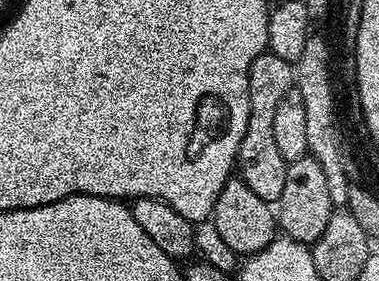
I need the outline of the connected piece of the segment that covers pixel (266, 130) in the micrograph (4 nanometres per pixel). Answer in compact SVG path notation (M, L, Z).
M266 50L261 56L254 58L248 77L250 78L250 86L248 87L250 118L246 122L246 134L242 134L242 142L240 143L238 176L239 179L246 182L246 186L250 186L250 190L254 190L254 194L258 194L258 198L262 198L267 204L275 205L282 198L289 161L282 158L282 154L278 151L278 146L274 139L274 114L278 111L278 102L282 102L282 98L286 98L286 94L293 91L294 68L289 61L278 58L278 54Z

